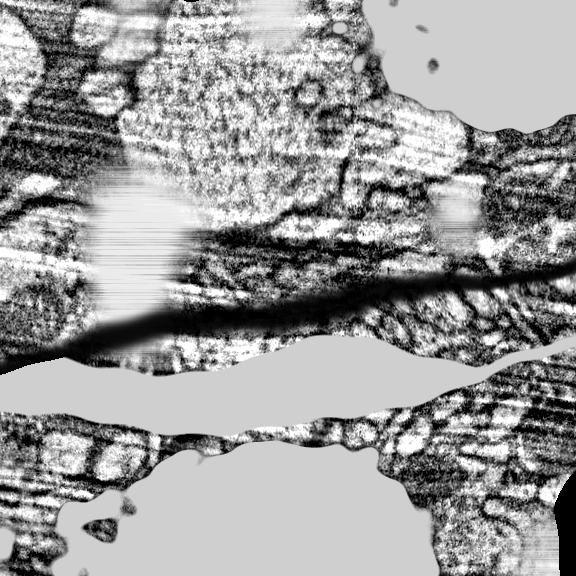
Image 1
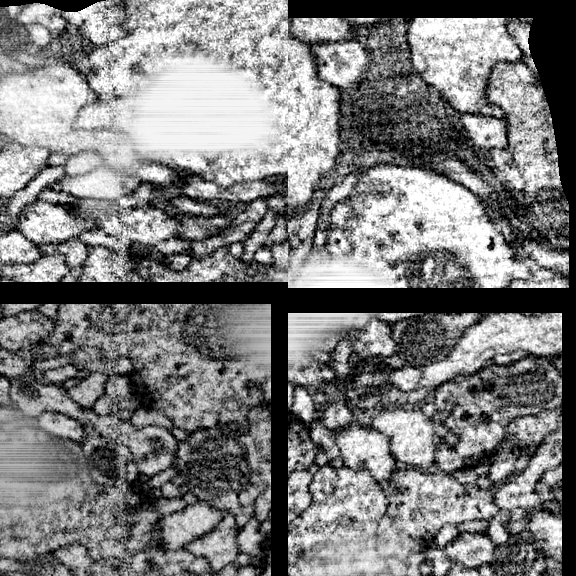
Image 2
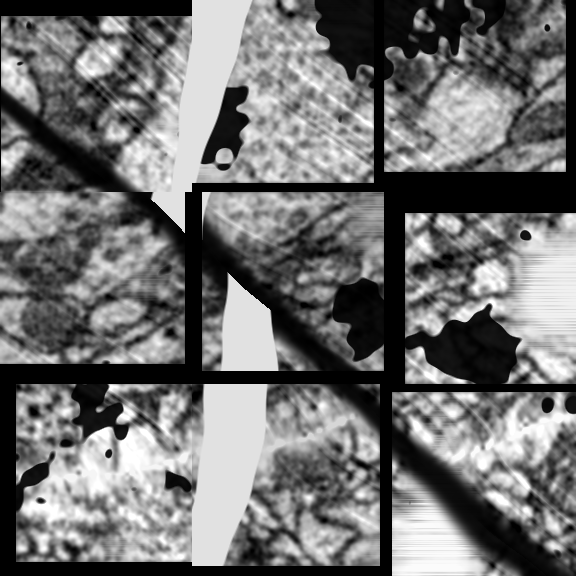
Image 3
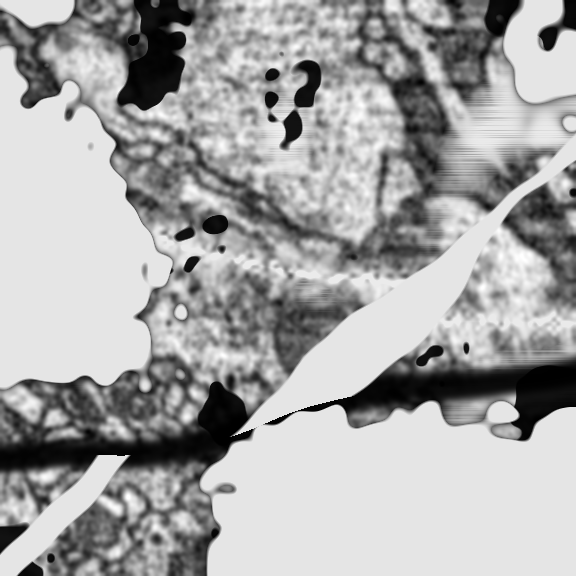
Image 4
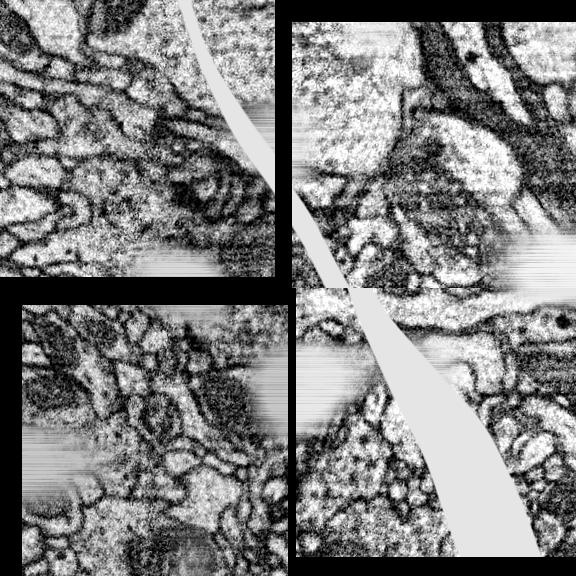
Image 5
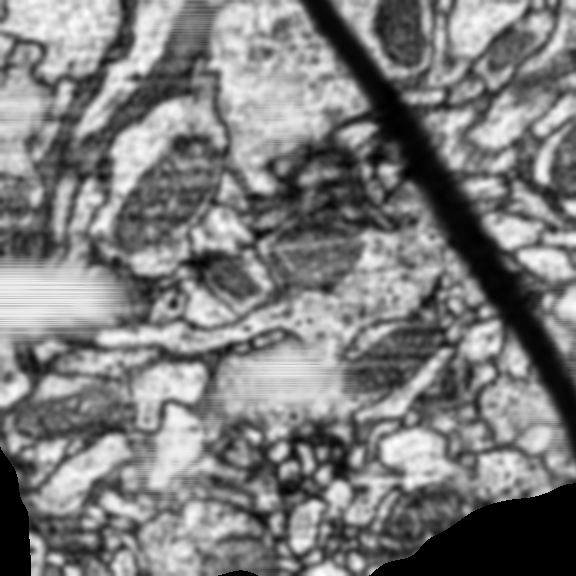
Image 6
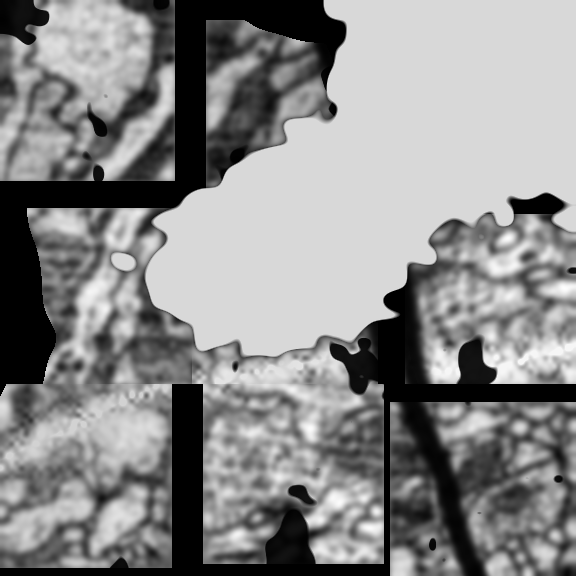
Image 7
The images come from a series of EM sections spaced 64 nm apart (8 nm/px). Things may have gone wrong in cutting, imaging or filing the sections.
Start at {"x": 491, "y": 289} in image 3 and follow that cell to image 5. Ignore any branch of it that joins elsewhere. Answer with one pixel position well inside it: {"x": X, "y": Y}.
{"x": 35, "y": 127}

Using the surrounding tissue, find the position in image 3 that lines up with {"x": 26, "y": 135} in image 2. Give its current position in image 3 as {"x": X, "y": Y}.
{"x": 472, "y": 153}

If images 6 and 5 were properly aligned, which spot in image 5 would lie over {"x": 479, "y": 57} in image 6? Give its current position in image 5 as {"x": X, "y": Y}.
{"x": 41, "y": 42}

